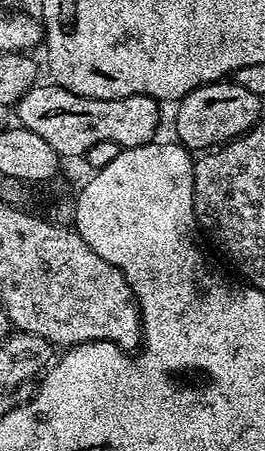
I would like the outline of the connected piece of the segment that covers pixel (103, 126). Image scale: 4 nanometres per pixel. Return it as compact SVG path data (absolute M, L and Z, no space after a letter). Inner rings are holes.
M36 84L17 104L18 125L29 132L37 132L41 140L58 152L60 159L82 159L93 148L93 144L112 142L121 148L143 146L152 141L159 130L160 103L145 96L125 96L113 100L82 98L69 92L64 86Z

